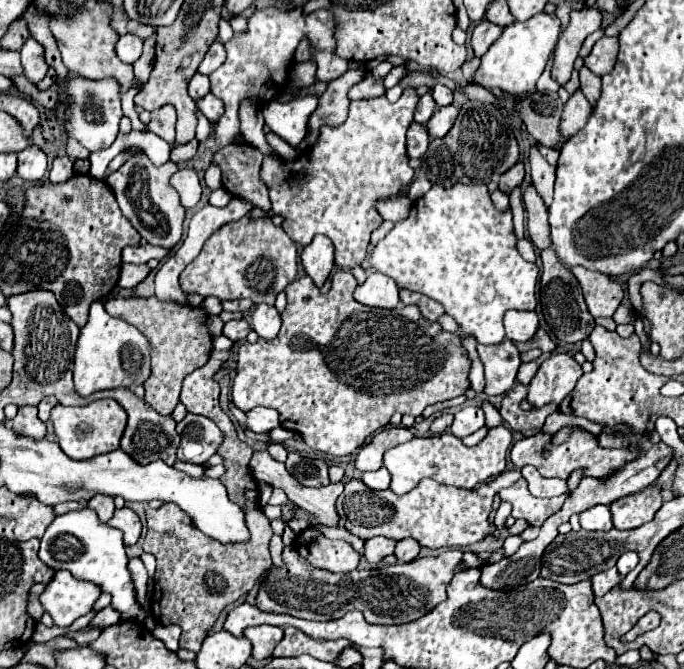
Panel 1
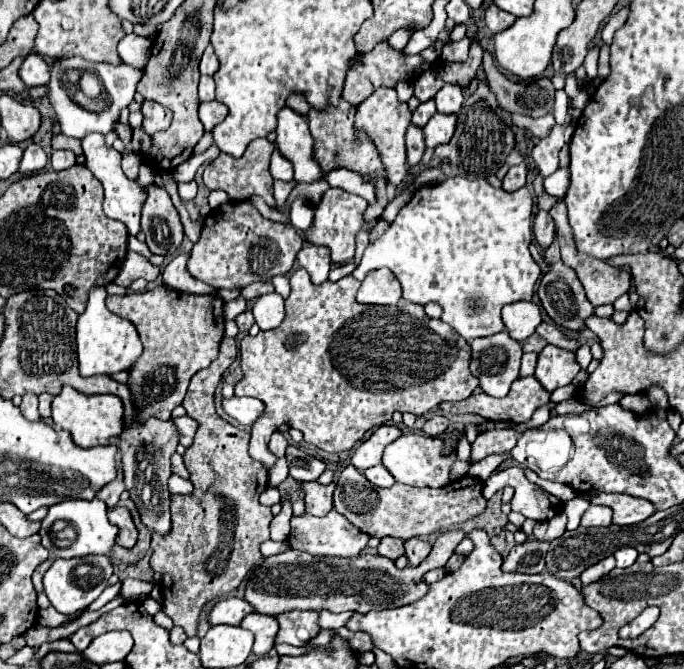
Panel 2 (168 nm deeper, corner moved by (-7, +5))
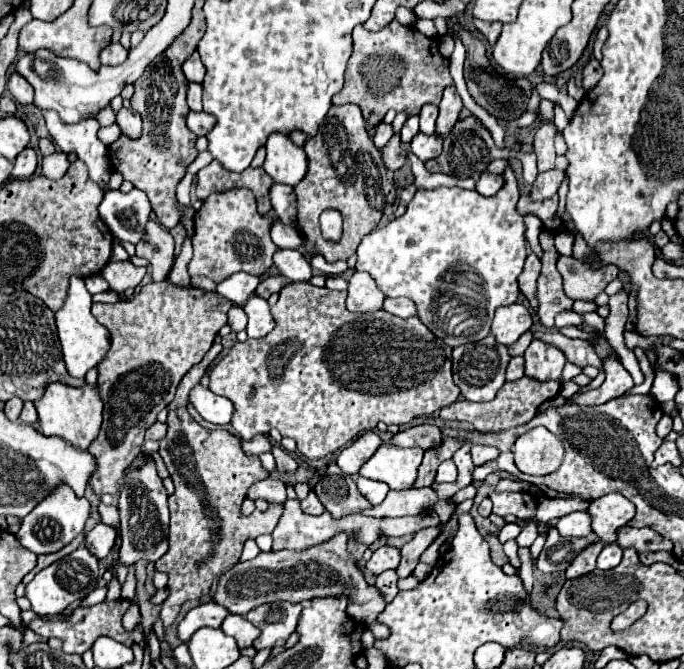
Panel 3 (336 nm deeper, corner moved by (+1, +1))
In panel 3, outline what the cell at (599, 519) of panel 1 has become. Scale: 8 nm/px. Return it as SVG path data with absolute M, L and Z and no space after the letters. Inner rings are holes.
M572 512L564 518L560 518L556 528L562 536L590 536L592 518L588 518L588 512Z

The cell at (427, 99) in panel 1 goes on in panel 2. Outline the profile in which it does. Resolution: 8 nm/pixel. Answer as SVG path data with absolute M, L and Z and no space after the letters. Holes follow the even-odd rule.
M428 100L428 102L420 104L420 106L412 112L412 124L424 128L426 122L428 122L434 114L436 114L436 104L434 104L434 100Z

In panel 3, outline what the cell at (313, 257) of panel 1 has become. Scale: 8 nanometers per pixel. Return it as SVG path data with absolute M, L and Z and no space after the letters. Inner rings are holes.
M278 250L274 254L274 266L280 270L282 276L294 282L296 280L308 282L314 276L308 258L300 250Z

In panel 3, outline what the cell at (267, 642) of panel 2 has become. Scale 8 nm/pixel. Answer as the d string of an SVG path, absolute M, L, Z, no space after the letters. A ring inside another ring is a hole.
M230 614L222 622L222 630L226 634L230 634L232 638L236 638L240 650L250 648L254 644L254 640L260 636L260 630L256 626L252 626L244 616L236 616L236 614Z

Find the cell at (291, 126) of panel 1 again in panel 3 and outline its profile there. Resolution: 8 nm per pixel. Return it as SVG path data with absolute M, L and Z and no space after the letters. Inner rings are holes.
M272 134L266 142L264 170L272 176L272 180L296 186L308 170L304 148L296 146L288 134Z

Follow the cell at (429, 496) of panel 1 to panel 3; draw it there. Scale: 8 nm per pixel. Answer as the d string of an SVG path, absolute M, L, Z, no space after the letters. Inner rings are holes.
M330 464L324 478L316 484L314 492L318 494L324 508L332 518L344 518L348 514L360 514L370 510L372 504L358 492L352 476L344 474L336 464Z

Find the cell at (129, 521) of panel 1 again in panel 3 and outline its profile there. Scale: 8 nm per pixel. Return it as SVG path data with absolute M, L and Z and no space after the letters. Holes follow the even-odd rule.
M104 522L96 524L96 528L86 536L86 546L88 550L92 550L92 554L96 554L96 558L106 558L114 546L116 546L116 530Z

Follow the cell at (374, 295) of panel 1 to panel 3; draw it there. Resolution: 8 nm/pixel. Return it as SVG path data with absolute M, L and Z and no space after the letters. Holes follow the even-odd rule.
M354 272L352 278L348 280L348 298L346 298L348 310L352 310L352 312L382 310L384 298L386 296L376 286L376 280L370 274Z

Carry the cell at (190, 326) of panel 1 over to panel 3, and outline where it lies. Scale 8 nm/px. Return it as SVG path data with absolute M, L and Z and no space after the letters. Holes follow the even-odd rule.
M150 282L130 300L92 306L92 314L110 330L112 338L112 348L98 366L104 422L88 448L98 460L98 470L90 480L98 498L104 494L118 496L124 470L142 452L144 432L156 422L158 412L172 402L184 374L210 350L230 308L232 302L216 292L180 288L170 282Z

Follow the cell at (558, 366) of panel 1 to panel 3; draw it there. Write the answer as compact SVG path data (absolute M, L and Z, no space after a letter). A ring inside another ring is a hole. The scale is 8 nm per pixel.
M534 340L528 346L524 360L526 360L526 376L538 382L548 382L548 380L562 382L562 368L566 364L566 356L558 348Z

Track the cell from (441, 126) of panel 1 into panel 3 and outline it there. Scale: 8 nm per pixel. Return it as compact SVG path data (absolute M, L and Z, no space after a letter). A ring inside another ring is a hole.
M418 132L410 144L412 144L412 152L424 162L430 158L436 158L442 150L442 138L436 138L436 134L428 136L428 134Z

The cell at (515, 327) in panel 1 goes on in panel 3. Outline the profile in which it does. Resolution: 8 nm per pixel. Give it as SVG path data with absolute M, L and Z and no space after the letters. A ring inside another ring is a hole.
M522 304L502 306L496 310L494 322L492 322L492 334L496 336L496 342L504 346L512 346L524 332L528 332L532 326L532 316L528 308Z

